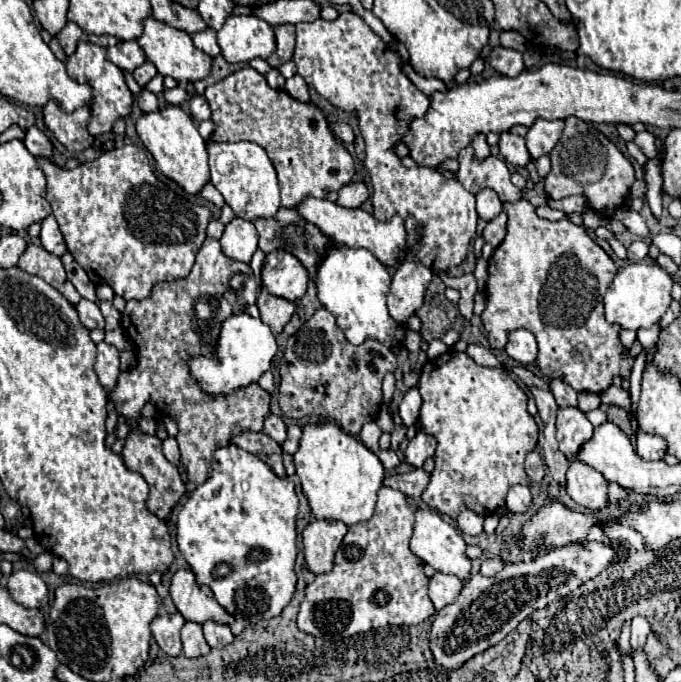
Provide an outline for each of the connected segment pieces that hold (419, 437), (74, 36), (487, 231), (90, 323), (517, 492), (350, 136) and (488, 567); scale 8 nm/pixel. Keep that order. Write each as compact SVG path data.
M418 431L418 433L414 435L414 439L410 439L408 449L404 451L406 463L410 463L410 465L414 465L414 467L422 467L422 463L424 463L428 457L434 455L436 445L438 445L438 443L436 443L436 439L434 439L432 435Z
M68 21L68 23L64 25L64 29L62 29L56 37L58 37L64 53L66 53L66 55L72 55L72 53L76 51L76 45L78 45L80 37L82 37L82 29L80 29L76 23Z
M500 213L496 219L488 221L488 225L484 227L484 239L486 239L488 243L492 243L494 247L498 247L498 245L504 241L506 221L508 221L508 215L506 215L506 213Z
M82 299L78 305L76 305L76 311L80 315L80 323L92 331L92 329L104 329L104 317L100 313L100 307L88 299Z
M514 485L512 489L508 491L508 497L506 497L506 507L512 511L512 513L524 513L532 503L532 495L527 486Z
M332 123L332 133L334 133L334 137L338 137L342 143L354 141L354 133L352 133L352 129L350 129L348 123Z
M484 559L482 567L480 567L480 573L486 575L486 577L494 577L496 573L502 571L502 567L504 567L502 559Z

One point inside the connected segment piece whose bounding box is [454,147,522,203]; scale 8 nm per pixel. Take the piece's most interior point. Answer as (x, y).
(475, 175)

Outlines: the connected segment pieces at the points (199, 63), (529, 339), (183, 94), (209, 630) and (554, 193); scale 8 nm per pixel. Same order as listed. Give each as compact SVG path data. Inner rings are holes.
M152 17L144 19L142 25L144 25L144 33L138 39L138 43L140 43L146 59L156 65L160 75L170 75L176 81L184 81L184 83L192 81L194 83L194 81L204 79L210 73L212 59L208 59L208 55L204 55L200 49L194 47L194 43L192 43L192 39L190 39L190 35L186 31L174 29L174 27L166 25L166 23L160 23L160 21L152 19Z
M516 329L508 335L508 343L506 343L506 353L518 361L518 363L534 363L536 359L536 339L530 331L526 329Z
M174 87L172 91L166 91L166 93L164 93L164 97L166 97L166 101L168 101L168 103L172 103L172 105L180 105L180 103L184 103L184 101L190 101L190 99L192 99L192 95L190 95L188 91L184 91L182 87Z
M206 621L202 627L204 627L204 637L206 637L206 641L208 641L210 647L226 647L234 639L230 627L224 625L224 623Z
M564 119L562 137L552 149L550 159L552 169L544 179L544 191L548 197L566 199L570 195L584 195L588 207L602 217L614 217L614 211L626 203L630 187L636 181L634 167L622 151L592 123L580 119Z

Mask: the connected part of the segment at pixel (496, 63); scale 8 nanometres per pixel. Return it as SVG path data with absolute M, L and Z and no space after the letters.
M496 47L490 53L490 65L494 67L494 71L498 71L500 75L506 77L518 77L524 71L524 63L522 63L522 55L514 49L504 49L504 47Z

